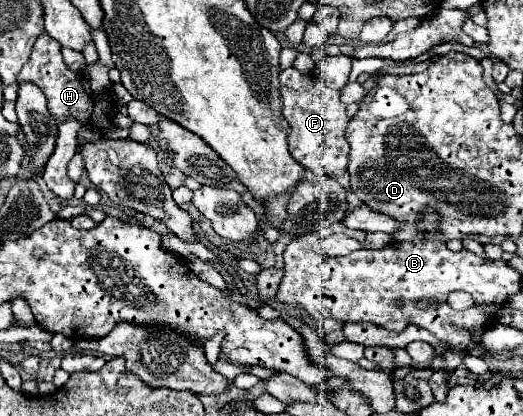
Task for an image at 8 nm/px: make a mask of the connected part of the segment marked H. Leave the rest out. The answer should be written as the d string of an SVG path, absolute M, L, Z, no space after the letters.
M42 33L36 39L34 49L30 53L30 59L26 61L26 65L18 73L18 83L34 83L34 85L38 85L46 95L48 113L56 121L64 121L66 117L74 117L84 125L92 123L92 125L96 125L100 129L114 129L114 123L112 123L110 115L112 115L116 103L110 91L93 91L90 89L90 84L86 77L83 77L80 73L70 71L66 67L64 59L62 59L60 43L56 39L52 39L48 33Z

